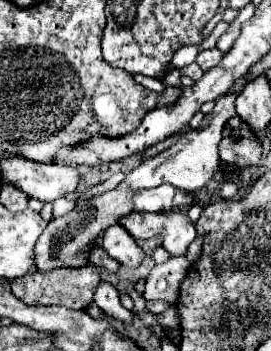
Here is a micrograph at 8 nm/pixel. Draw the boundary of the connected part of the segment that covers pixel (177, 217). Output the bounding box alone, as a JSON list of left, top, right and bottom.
[118,211,196,257]

